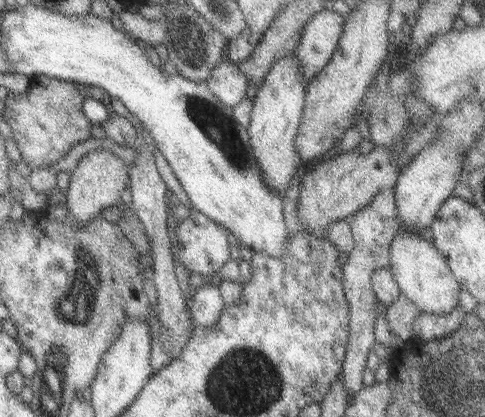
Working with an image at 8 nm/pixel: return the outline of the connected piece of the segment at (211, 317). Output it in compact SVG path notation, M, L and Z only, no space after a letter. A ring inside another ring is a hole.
M207 282L192 293L190 299L190 317L195 326L211 327L217 323L224 303L216 284Z

